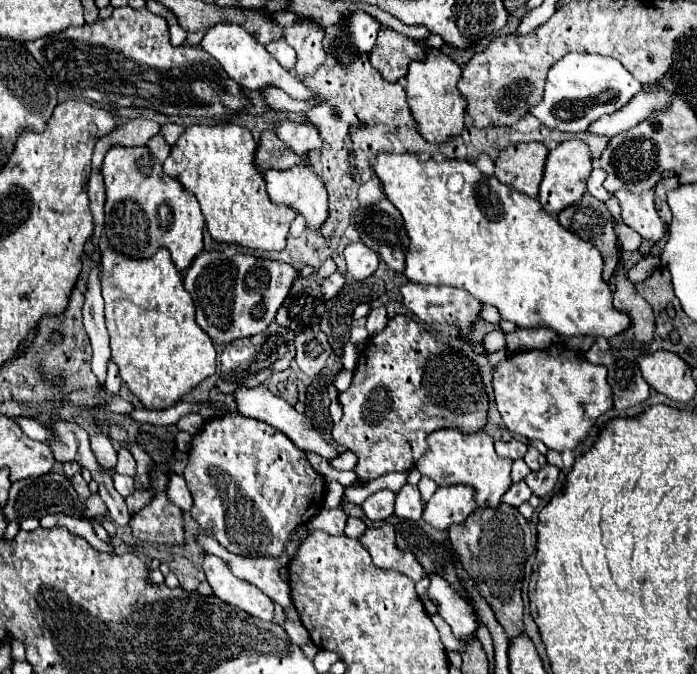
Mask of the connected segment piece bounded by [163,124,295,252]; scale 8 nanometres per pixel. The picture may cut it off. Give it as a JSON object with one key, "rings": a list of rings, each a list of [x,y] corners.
{"rings":[[[189,126],[175,146],[171,146],[171,154],[163,162],[163,170],[171,178],[177,178],[187,192],[195,194],[213,240],[239,244],[251,250],[279,252],[285,248],[295,210],[287,206],[275,206],[269,200],[263,174],[259,174],[253,164],[255,146],[257,144],[251,132],[243,126]]]}

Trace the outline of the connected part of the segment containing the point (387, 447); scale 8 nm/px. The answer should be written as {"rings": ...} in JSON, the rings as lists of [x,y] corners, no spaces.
{"rings":[[[407,316],[389,318],[383,332],[369,336],[359,354],[353,382],[345,392],[339,392],[343,418],[333,426],[333,440],[359,456],[355,472],[361,482],[375,480],[389,472],[405,472],[425,454],[425,438],[441,428],[453,428],[463,434],[481,432],[487,424],[489,396],[479,374],[479,366],[453,350],[449,344],[435,340],[425,328]]]}

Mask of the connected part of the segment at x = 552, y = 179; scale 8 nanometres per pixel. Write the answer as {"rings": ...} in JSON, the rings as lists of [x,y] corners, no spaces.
{"rings":[[[571,138],[571,140],[565,140],[565,142],[557,144],[557,148],[553,148],[549,152],[549,158],[545,162],[543,180],[539,184],[539,196],[537,196],[537,200],[539,200],[541,208],[547,214],[557,216],[563,208],[579,202],[579,198],[585,192],[585,184],[587,184],[587,178],[589,178],[591,170],[593,170],[591,154],[589,154],[589,148],[587,148],[585,142],[581,142],[577,138]]]}

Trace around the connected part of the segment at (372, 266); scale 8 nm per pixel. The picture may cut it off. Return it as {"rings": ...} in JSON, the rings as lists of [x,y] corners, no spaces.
{"rings":[[[363,242],[349,244],[345,248],[345,260],[347,260],[347,272],[355,280],[369,278],[379,266],[379,254],[375,254],[375,250],[367,248]]]}

